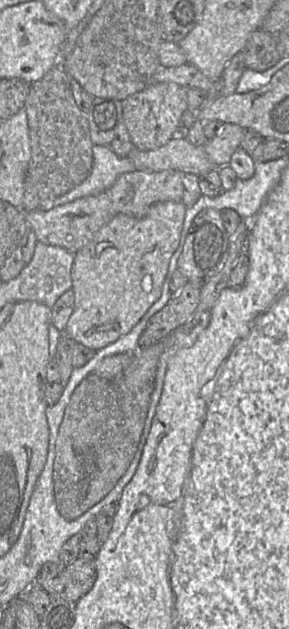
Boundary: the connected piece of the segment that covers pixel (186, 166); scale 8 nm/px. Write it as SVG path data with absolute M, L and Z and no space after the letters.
M176 135L163 146L149 151L135 147L127 156L136 170L160 172L179 170L201 176L215 168L203 146L192 145L185 136Z

